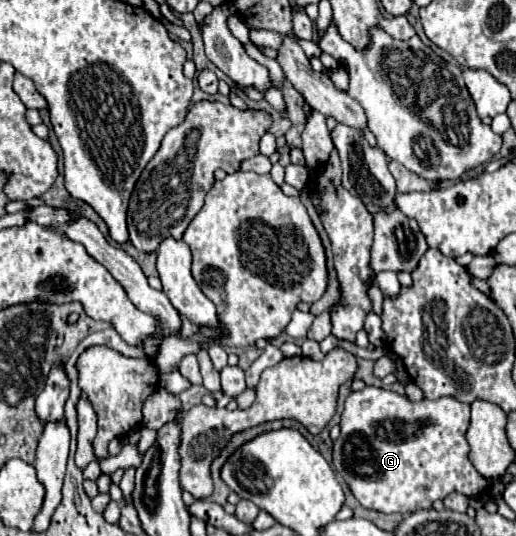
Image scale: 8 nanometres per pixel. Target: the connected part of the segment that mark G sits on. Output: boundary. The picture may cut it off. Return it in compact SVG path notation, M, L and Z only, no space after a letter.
M365 386L359 392L351 392L345 400L341 414L341 436L333 444L333 466L343 476L353 496L371 510L385 514L409 514L419 508L431 508L433 500L445 498L451 492L477 494L487 492L493 482L481 478L467 458L465 430L469 426L469 404L461 404L455 398L419 400L409 402L405 396L383 390L377 386Z

